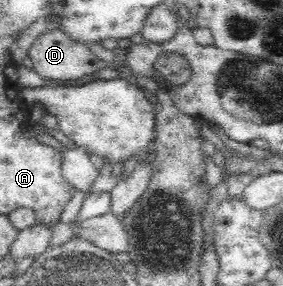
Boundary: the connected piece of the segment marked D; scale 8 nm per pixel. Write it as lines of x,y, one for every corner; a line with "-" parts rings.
60,28
45,30
30,46
28,53
31,57
34,69
41,78
49,80
72,80
76,81
87,74
96,73
101,68
110,66
99,56
95,55
83,42
71,38

